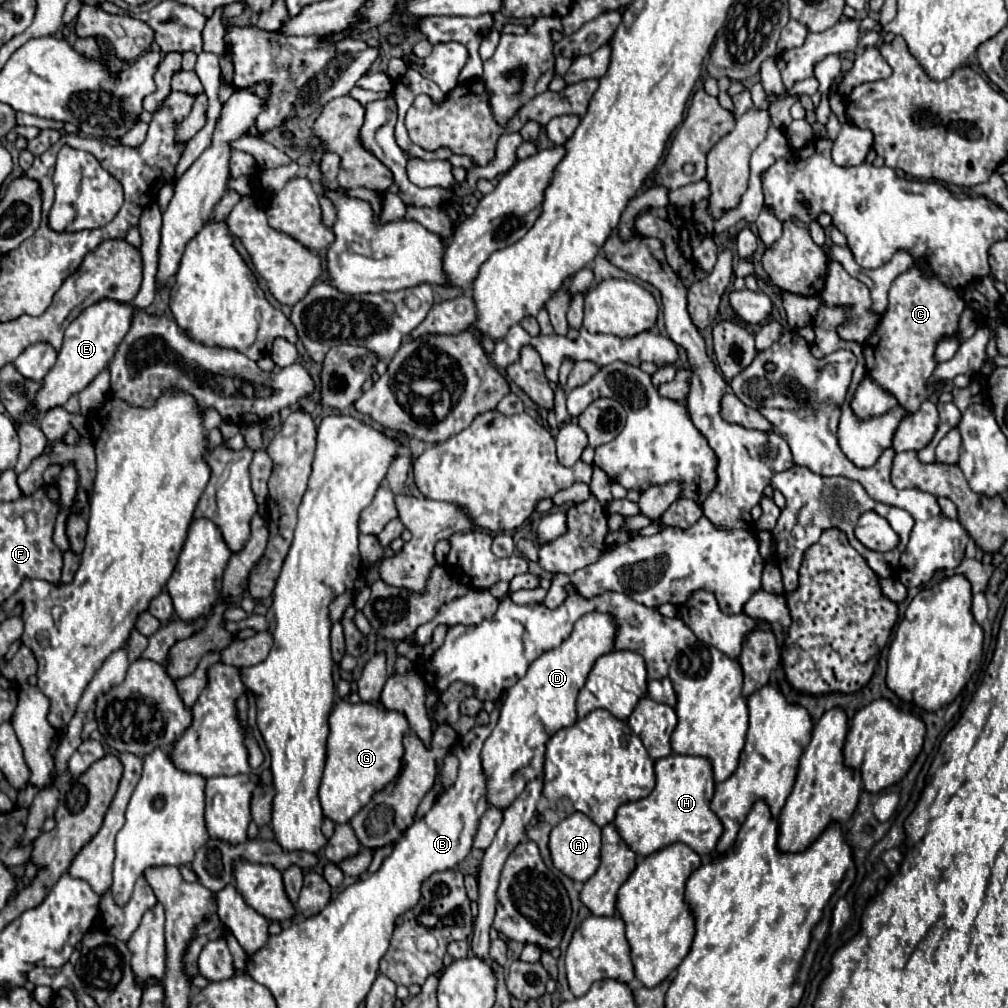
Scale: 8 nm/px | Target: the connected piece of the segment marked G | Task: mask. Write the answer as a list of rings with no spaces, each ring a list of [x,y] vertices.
[[[362,701],[336,703],[328,723],[330,735],[326,747],[326,769],[318,795],[324,815],[340,825],[348,823],[376,791],[382,791],[388,783],[392,783],[392,779],[396,779],[404,757],[404,735],[410,735],[412,729],[404,713]]]

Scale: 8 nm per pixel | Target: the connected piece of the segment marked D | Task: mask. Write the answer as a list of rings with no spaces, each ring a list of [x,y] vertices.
[[[592,611],[574,623],[572,635],[556,649],[540,655],[528,673],[508,689],[508,697],[502,703],[498,725],[486,739],[482,749],[482,767],[488,775],[488,803],[506,809],[524,789],[524,785],[542,775],[546,743],[556,731],[572,727],[576,723],[576,697],[584,687],[588,673],[598,657],[614,651],[616,619],[608,613]]]

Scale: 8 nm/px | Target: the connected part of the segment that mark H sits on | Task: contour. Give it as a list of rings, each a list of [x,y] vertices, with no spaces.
[[[672,753],[656,761],[656,787],[654,791],[634,803],[624,803],[616,811],[614,825],[622,839],[636,855],[650,855],[672,843],[690,845],[700,857],[710,855],[724,831],[722,821],[710,809],[714,795],[714,773],[706,757]]]

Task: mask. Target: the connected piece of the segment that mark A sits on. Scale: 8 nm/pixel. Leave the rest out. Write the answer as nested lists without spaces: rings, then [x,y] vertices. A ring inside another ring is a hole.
[[[574,813],[560,821],[550,833],[550,855],[556,869],[568,875],[574,881],[588,881],[600,867],[600,845],[602,845],[602,831],[588,815]]]

